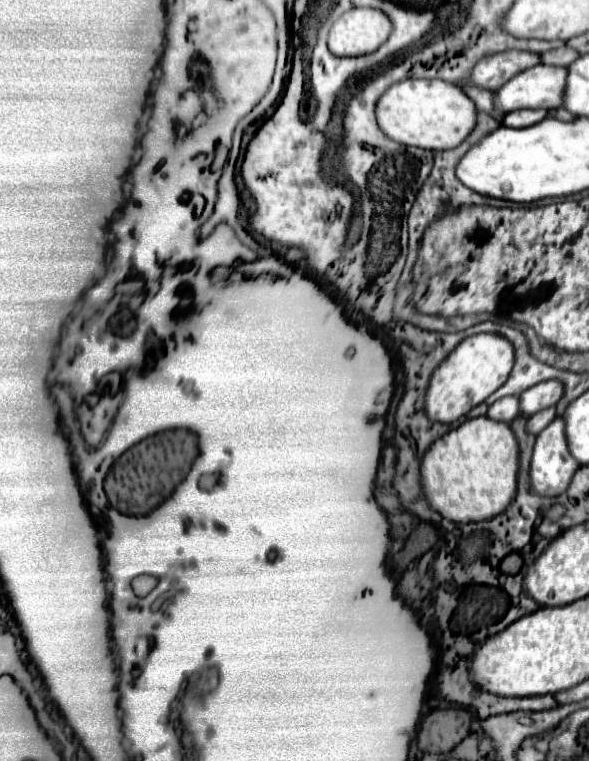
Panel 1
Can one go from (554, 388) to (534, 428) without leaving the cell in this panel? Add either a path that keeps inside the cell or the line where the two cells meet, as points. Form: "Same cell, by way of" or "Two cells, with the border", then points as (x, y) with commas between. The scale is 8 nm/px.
Two cells, with the border (528, 417), (531, 417), (533, 414), (536, 414), (537, 412), (539, 412), (539, 410), (544, 410), (550, 408), (551, 406), (556, 406)

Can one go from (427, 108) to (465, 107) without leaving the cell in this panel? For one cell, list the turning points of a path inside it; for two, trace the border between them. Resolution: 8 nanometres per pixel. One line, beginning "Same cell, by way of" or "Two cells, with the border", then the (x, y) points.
Same cell, by way of (442, 100)

